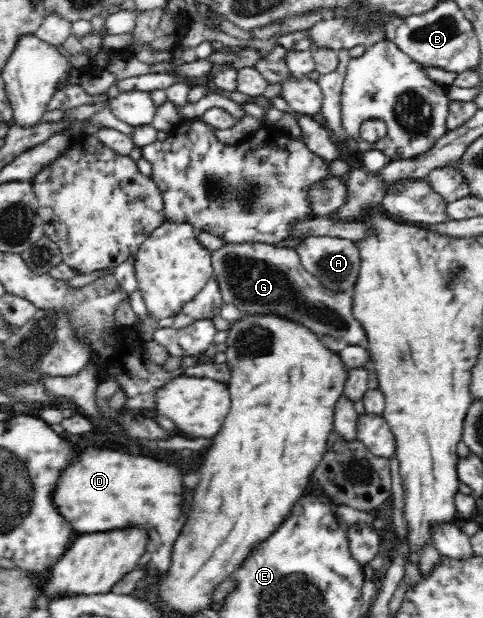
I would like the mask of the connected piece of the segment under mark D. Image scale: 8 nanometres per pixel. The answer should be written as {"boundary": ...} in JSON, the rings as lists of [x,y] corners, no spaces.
{"boundary":[[[88,447],[82,451],[74,463],[63,471],[60,483],[56,487],[56,507],[60,507],[62,516],[72,524],[72,527],[80,533],[100,533],[100,531],[112,531],[112,529],[126,529],[136,527],[144,529],[146,533],[146,552],[152,556],[154,565],[164,572],[168,569],[172,558],[172,545],[176,541],[176,535],[180,535],[180,529],[186,521],[182,503],[184,503],[184,483],[182,483],[182,471],[174,465],[168,465],[158,459],[148,459],[140,455],[128,455],[120,451],[108,451],[108,449],[94,449]]]}

